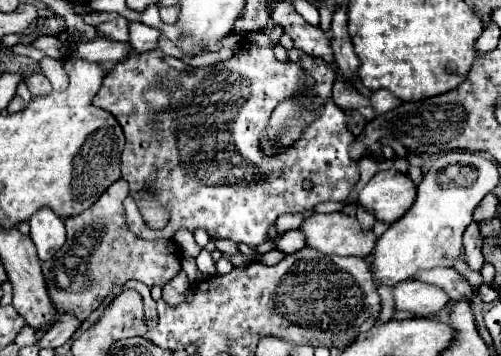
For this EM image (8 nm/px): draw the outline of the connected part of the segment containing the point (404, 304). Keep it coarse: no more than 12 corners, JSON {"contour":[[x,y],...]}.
{"contour":[[404,282],[394,290],[396,310],[436,316],[450,304],[440,286]]}

